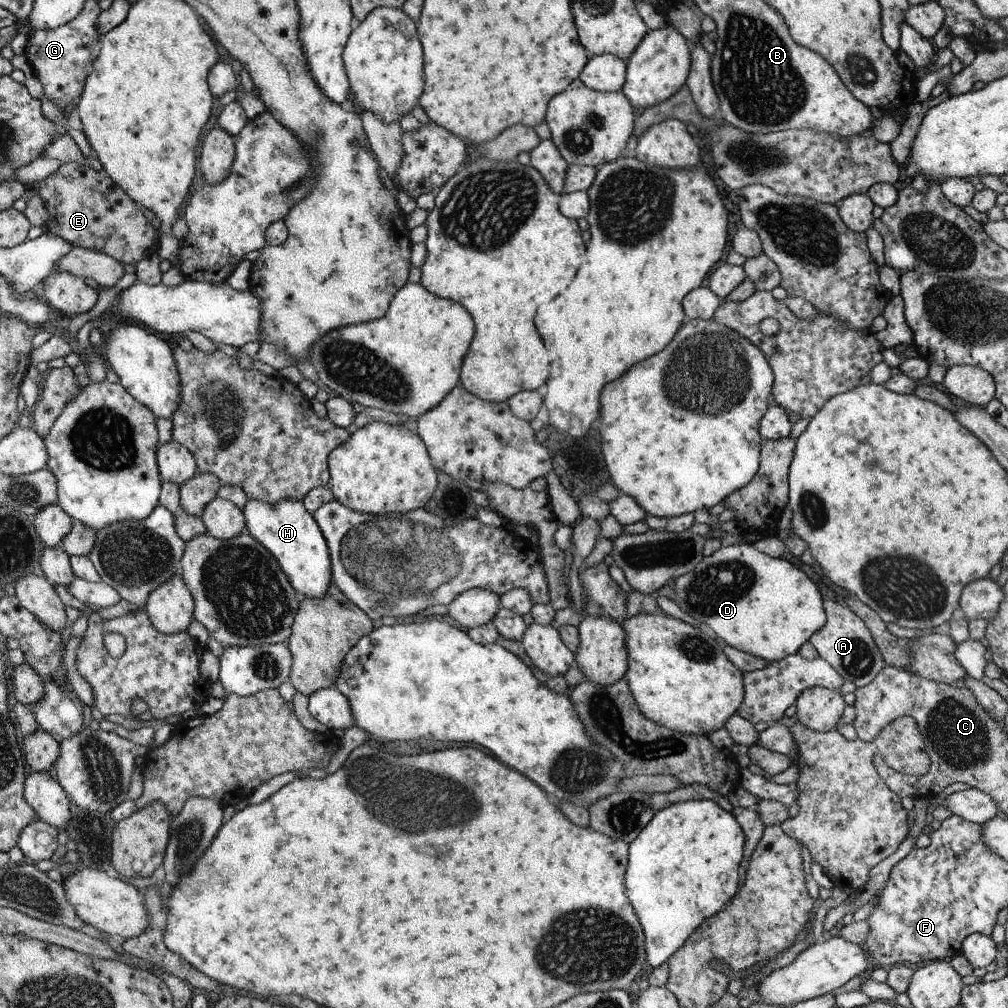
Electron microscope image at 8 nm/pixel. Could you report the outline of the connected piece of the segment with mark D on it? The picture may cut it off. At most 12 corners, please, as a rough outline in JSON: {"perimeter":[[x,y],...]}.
{"perimeter":[[753,544],[699,557],[673,602],[768,662],[826,626],[816,584]]}

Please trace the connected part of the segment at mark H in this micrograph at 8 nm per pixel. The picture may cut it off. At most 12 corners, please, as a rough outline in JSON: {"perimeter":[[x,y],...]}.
{"perimeter":[[248,500],[247,532],[293,588],[332,586],[324,532],[304,503]]}

